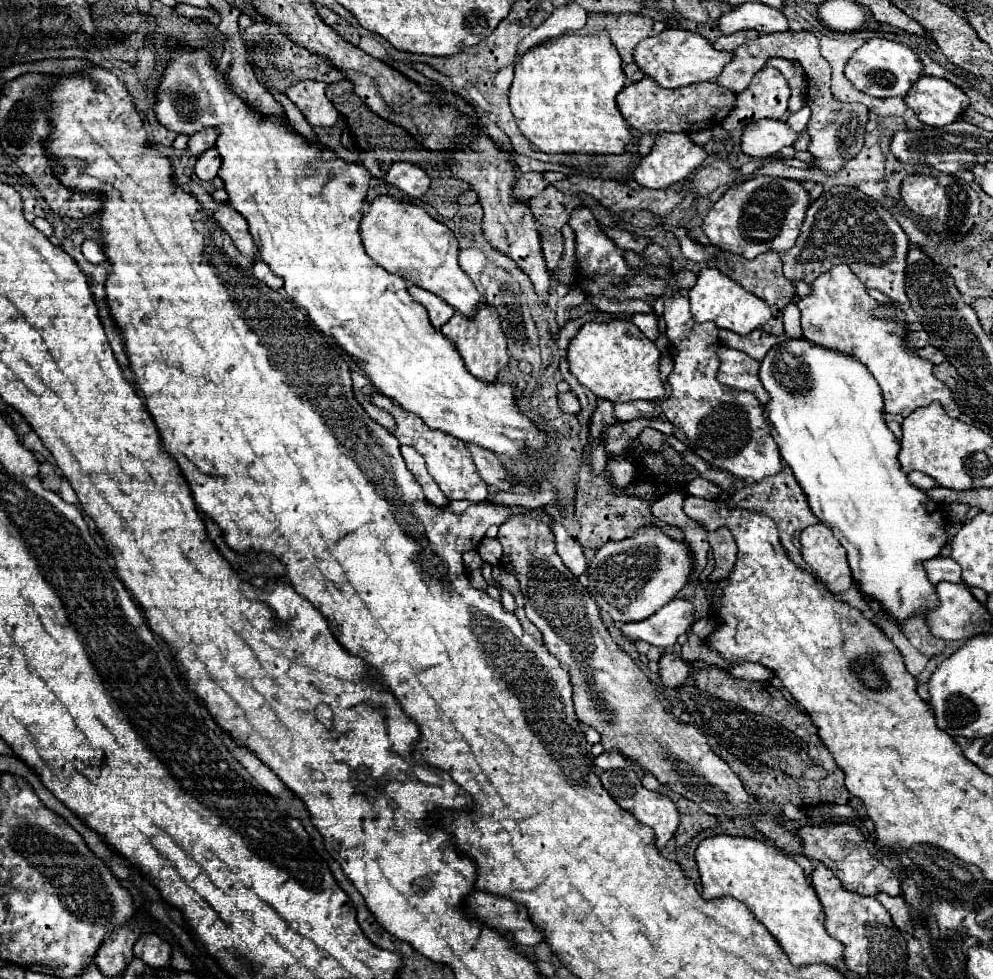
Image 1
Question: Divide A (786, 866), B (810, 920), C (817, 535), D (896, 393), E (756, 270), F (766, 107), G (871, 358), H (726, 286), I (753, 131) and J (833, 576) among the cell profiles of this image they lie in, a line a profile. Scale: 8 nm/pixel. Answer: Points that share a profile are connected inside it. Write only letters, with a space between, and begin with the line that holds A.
A B
C J
D G
E
F
H
I

